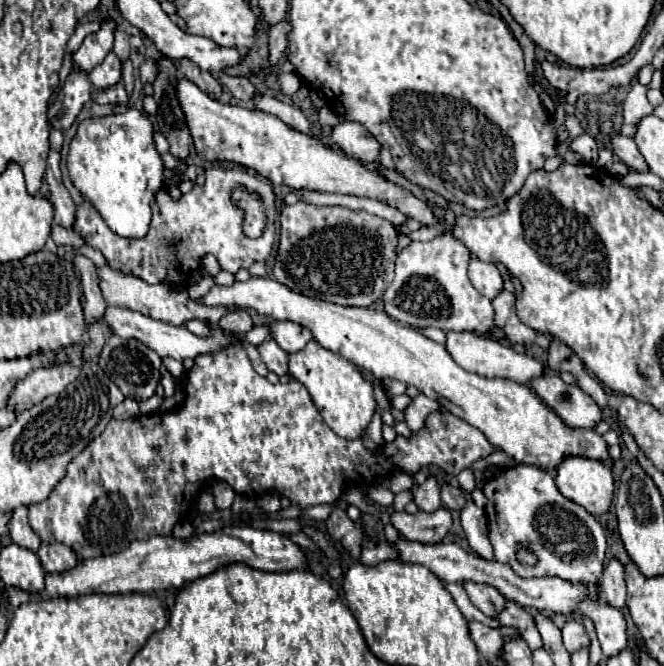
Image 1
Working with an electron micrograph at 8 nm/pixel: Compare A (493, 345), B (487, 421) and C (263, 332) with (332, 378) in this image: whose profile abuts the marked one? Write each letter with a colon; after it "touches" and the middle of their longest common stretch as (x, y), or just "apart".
A: apart
B: touches (337, 353)
C: apart

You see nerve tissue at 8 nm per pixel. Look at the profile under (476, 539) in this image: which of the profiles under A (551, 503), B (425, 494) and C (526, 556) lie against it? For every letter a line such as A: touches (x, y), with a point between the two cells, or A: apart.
A: touches (488, 535)
B: apart
C: apart

